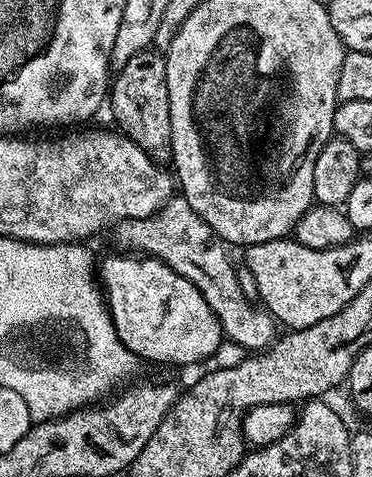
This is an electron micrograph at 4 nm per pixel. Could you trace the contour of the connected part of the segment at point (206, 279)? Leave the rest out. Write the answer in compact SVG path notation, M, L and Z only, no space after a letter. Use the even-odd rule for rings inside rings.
M175 195L170 198L160 211L148 215L144 219L128 219L119 221L113 226L114 241L119 245L119 250L129 251L134 255L155 257L164 262L176 275L188 279L204 295L208 307L218 317L225 340L230 341L242 351L266 351L276 340L276 322L269 312L263 311L253 300L245 297L237 282L235 262L230 262L226 254L227 246L219 240L212 227L188 207L188 203Z

